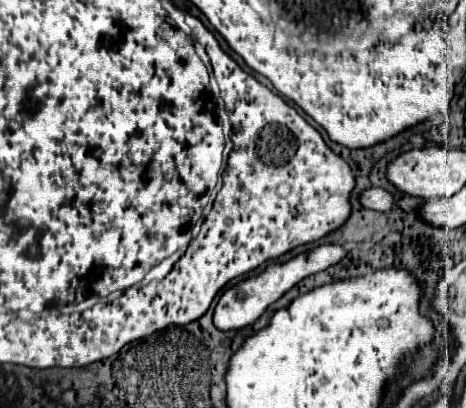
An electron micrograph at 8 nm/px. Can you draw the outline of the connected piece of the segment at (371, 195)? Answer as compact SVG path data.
M370 188L364 190L360 196L360 202L364 208L376 210L376 212L390 212L394 208L394 196L382 188Z

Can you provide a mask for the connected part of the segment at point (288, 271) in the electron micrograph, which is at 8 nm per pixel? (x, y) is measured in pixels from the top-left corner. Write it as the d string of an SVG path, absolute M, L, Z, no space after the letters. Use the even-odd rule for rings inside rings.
M322 244L314 250L310 250L308 254L298 254L296 258L292 258L290 262L286 264L272 264L268 266L260 276L254 276L250 280L244 280L232 288L228 288L218 304L216 304L216 310L214 310L214 326L222 332L228 332L228 330L240 330L244 326L250 326L254 324L270 304L274 304L280 296L284 296L292 286L296 286L300 280L304 280L306 276L310 274L316 274L316 272L322 272L334 264L338 264L344 256L348 254L348 250L340 244Z

